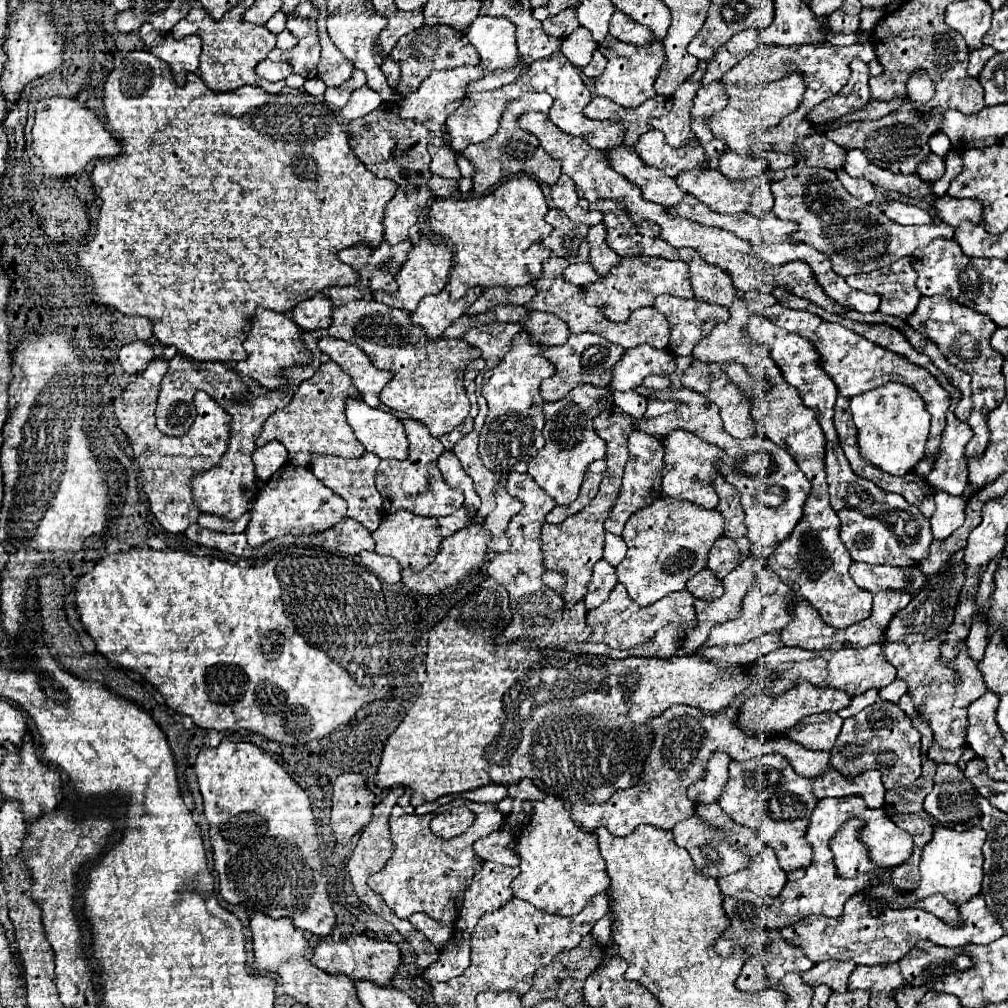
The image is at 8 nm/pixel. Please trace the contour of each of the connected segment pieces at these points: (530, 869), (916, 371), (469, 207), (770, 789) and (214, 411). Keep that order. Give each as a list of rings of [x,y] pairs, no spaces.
[[[542,800],[538,804],[534,804],[534,816],[522,828],[516,842],[518,842],[516,850],[522,858],[522,862],[520,862],[520,874],[512,882],[514,896],[530,902],[532,906],[536,906],[540,910],[546,910],[556,916],[574,916],[586,906],[586,902],[590,902],[592,896],[606,892],[610,886],[610,876],[604,868],[604,860],[602,860],[598,844],[596,844],[596,834],[584,832],[570,818],[570,808],[566,808],[566,802],[562,802],[562,800],[546,800],[546,802]]]
[[[774,304],[770,308],[766,308],[762,312],[762,316],[766,320],[770,320],[772,324],[784,328],[786,332],[798,334],[802,338],[806,338],[808,342],[814,344],[818,356],[820,356],[820,366],[824,368],[824,372],[834,380],[838,394],[844,398],[854,398],[858,394],[864,394],[868,390],[874,390],[878,386],[884,386],[888,382],[900,382],[912,388],[920,388],[916,390],[920,394],[920,398],[926,404],[926,410],[930,412],[930,434],[928,442],[926,442],[926,454],[932,456],[930,464],[924,464],[924,458],[914,466],[914,474],[916,476],[928,476],[932,466],[934,466],[934,454],[938,452],[938,440],[946,426],[946,413],[950,406],[950,396],[948,392],[934,380],[934,376],[930,376],[930,372],[926,372],[924,368],[918,368],[916,364],[910,364],[908,360],[902,360],[900,356],[894,356],[894,352],[886,352],[884,348],[878,348],[878,344],[870,344],[866,338],[854,334],[852,330],[834,324],[834,322],[826,322],[816,314],[810,312],[798,312],[798,310],[790,310],[784,308],[780,304]]]
[[[514,176],[500,184],[496,190],[492,190],[486,196],[470,198],[470,200],[452,200],[452,198],[436,198],[428,212],[428,226],[436,236],[442,236],[452,244],[454,250],[454,266],[450,272],[448,288],[450,288],[450,300],[458,300],[466,294],[468,288],[480,286],[480,288],[492,288],[492,286],[526,286],[538,280],[542,272],[544,260],[550,258],[550,250],[542,246],[542,240],[550,236],[552,226],[544,222],[544,214],[548,212],[546,198],[538,186],[538,182],[532,176]]]
[[[764,754],[760,758],[746,760],[742,764],[730,762],[730,778],[726,788],[722,790],[722,796],[718,804],[722,810],[738,824],[748,826],[758,834],[758,838],[774,848],[776,858],[780,862],[780,868],[786,872],[808,868],[812,862],[812,848],[804,840],[806,828],[810,824],[810,816],[820,802],[820,798],[846,798],[846,796],[860,796],[866,800],[868,808],[882,808],[884,806],[884,794],[886,788],[882,786],[880,772],[868,770],[858,776],[848,778],[832,764],[828,766],[828,772],[816,778],[806,778],[794,772],[790,762],[782,754]]]
[[[152,360],[150,366],[142,374],[138,374],[134,382],[128,384],[120,398],[116,398],[114,412],[118,418],[118,426],[130,438],[134,458],[144,476],[144,492],[148,494],[156,520],[170,534],[182,534],[200,516],[200,508],[192,500],[190,482],[196,474],[206,472],[220,464],[220,458],[228,450],[230,416],[206,392],[198,391],[194,397],[197,416],[188,434],[180,438],[170,438],[162,434],[156,428],[154,410],[158,400],[158,388],[166,370],[168,370],[166,360]]]

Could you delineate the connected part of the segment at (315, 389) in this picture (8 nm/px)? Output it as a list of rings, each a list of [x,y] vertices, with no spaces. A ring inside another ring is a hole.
[[[332,360],[320,364],[314,376],[298,386],[292,402],[284,410],[278,410],[266,418],[262,434],[258,436],[258,446],[266,446],[268,442],[278,440],[286,446],[290,458],[288,464],[292,466],[310,466],[314,454],[360,458],[366,450],[344,418],[348,398],[362,398],[350,376]]]

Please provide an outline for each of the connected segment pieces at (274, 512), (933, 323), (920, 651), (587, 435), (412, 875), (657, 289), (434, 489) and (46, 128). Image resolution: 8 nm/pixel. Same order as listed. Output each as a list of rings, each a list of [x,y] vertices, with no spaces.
[[[284,466],[266,482],[266,488],[258,494],[250,524],[244,534],[250,546],[260,548],[264,542],[284,534],[324,532],[336,526],[344,516],[346,516],[346,502],[340,496],[334,496],[330,488],[326,488],[318,478],[314,478],[310,468]]]
[[[932,296],[932,298],[920,298],[916,312],[910,316],[908,324],[924,334],[926,338],[930,338],[940,352],[944,354],[944,358],[970,374],[972,378],[972,388],[974,388],[974,410],[968,418],[968,424],[974,432],[972,440],[966,444],[966,458],[974,458],[974,456],[982,456],[986,452],[986,446],[990,442],[990,430],[986,424],[988,414],[1000,406],[1002,398],[1004,398],[1004,380],[1002,380],[1002,354],[998,354],[992,346],[990,346],[990,338],[996,332],[996,324],[988,318],[982,316],[980,312],[974,312],[972,308],[958,304],[954,298],[948,296]]]
[[[932,638],[928,642],[920,644],[882,644],[886,660],[898,670],[898,678],[902,678],[908,684],[908,694],[914,700],[914,706],[922,720],[928,720],[932,730],[934,730],[934,744],[928,750],[928,756],[938,764],[938,762],[948,762],[956,764],[958,758],[966,750],[966,708],[972,700],[978,700],[986,692],[986,684],[982,680],[982,674],[978,666],[972,662],[968,656],[966,644],[962,644],[960,656],[950,666],[940,666],[938,656],[940,656],[940,638]]]
[[[582,384],[570,390],[558,402],[544,404],[544,448],[530,460],[528,472],[558,504],[570,504],[578,498],[584,474],[594,460],[606,456],[606,442],[594,432],[594,418],[612,404],[612,390],[594,388],[590,384]]]
[[[466,800],[466,806],[480,814],[480,823],[473,823],[471,828],[460,838],[438,838],[430,832],[430,820],[434,814],[404,814],[400,806],[392,810],[390,816],[390,834],[396,846],[392,860],[382,868],[382,872],[370,876],[368,886],[384,898],[384,902],[394,910],[398,918],[408,918],[414,912],[426,912],[438,922],[452,922],[462,908],[464,892],[470,888],[474,874],[482,868],[482,860],[476,860],[472,844],[482,836],[498,830],[502,826],[504,814],[500,814],[492,804],[474,804]]]
[[[626,256],[626,258],[622,258],[622,262],[618,266],[614,266],[614,270],[610,270],[610,274],[602,276],[600,280],[596,280],[594,284],[584,288],[584,302],[600,308],[600,312],[612,322],[626,322],[636,308],[652,306],[656,296],[660,296],[660,294],[692,298],[694,294],[692,294],[688,276],[690,276],[688,266],[680,260],[672,262],[672,260],[664,260],[664,258],[652,258],[652,256],[650,258],[648,256],[644,256],[644,258]]]
[[[404,420],[410,454],[406,460],[382,460],[376,472],[376,486],[384,498],[384,508],[388,514],[398,510],[408,510],[418,516],[448,516],[454,514],[464,504],[464,494],[458,488],[450,488],[440,474],[436,460],[444,446],[438,438],[432,438],[428,428],[416,420]]]
[[[54,96],[36,102],[36,122],[32,128],[32,138],[32,148],[44,162],[48,178],[66,178],[78,174],[90,160],[118,156],[120,152],[120,142],[106,130],[94,110],[86,108],[76,98]]]

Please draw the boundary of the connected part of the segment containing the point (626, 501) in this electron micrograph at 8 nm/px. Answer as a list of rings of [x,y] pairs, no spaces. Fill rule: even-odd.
[[[634,430],[628,438],[628,450],[630,450],[630,460],[626,464],[626,476],[622,482],[622,490],[618,496],[618,502],[614,506],[614,510],[610,512],[608,520],[604,522],[606,530],[612,534],[622,534],[622,528],[626,524],[626,520],[640,508],[644,508],[646,504],[652,504],[652,500],[656,500],[660,496],[660,474],[662,474],[662,456],[664,456],[664,448],[660,444],[658,438],[648,436],[642,430]]]

